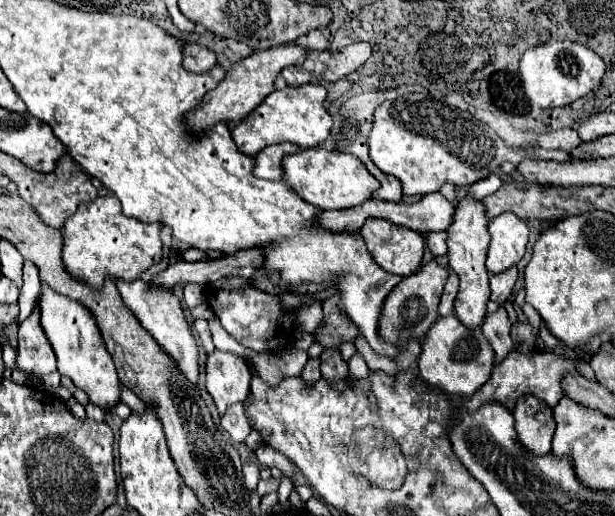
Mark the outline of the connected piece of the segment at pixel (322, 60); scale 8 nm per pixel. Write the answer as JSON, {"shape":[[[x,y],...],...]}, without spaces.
{"shape":[[[352,43],[342,51],[310,51],[306,61],[298,67],[286,67],[282,71],[288,85],[298,87],[304,83],[338,81],[356,71],[370,57],[368,43]]]}

